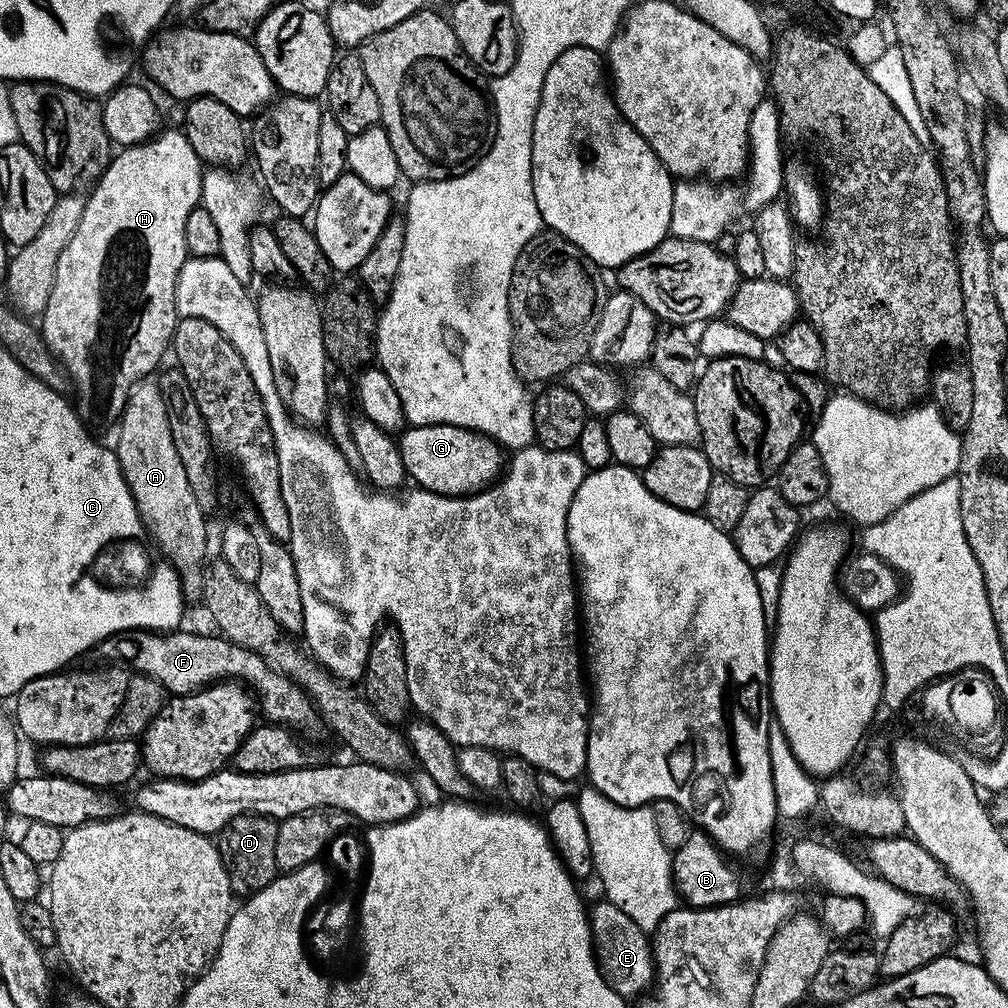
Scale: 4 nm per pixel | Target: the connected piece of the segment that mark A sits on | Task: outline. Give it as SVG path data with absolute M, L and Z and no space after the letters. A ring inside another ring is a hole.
M145 378L132 387L118 427L120 437L114 443L114 451L126 478L126 486L136 503L140 523L159 555L176 569L185 597L189 601L199 601L204 594L205 569L202 565L208 552L208 524L204 521L207 520L205 512L190 491L186 470L178 458L178 450L174 448L162 390L155 379Z

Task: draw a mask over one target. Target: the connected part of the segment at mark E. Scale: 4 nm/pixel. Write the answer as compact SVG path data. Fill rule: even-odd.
M600 898L596 905L587 909L588 925L592 930L592 946L596 949L596 962L600 965L600 972L604 975L604 981L609 984L616 993L626 1002L636 1002L641 999L653 987L656 979L656 960L652 956L652 941L649 933L634 922L624 911L618 910L607 898Z

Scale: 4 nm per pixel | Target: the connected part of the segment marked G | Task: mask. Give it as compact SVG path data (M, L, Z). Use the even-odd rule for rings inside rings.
M449 424L407 427L397 439L405 475L415 485L443 496L468 496L489 487L504 468L501 445L491 437Z

